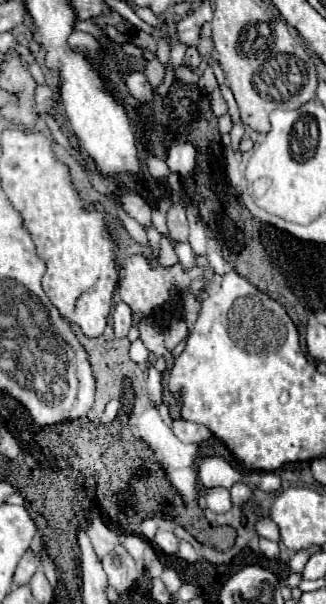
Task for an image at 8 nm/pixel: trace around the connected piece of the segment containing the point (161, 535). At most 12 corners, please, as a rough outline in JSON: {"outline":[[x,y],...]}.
{"outline":[[157,530],[153,544],[165,554],[177,554],[179,538]]}

